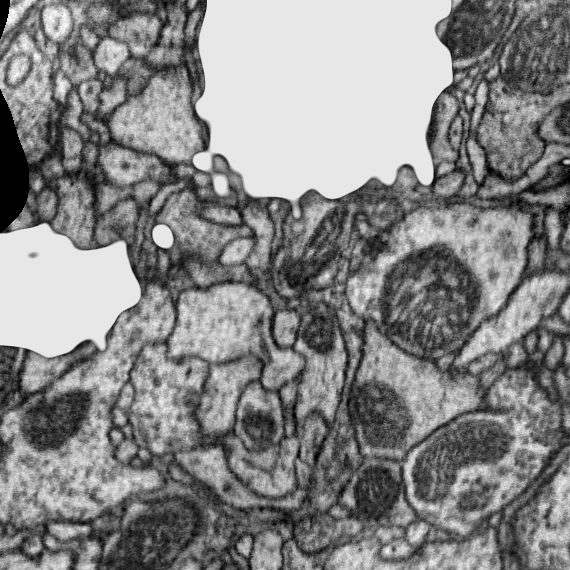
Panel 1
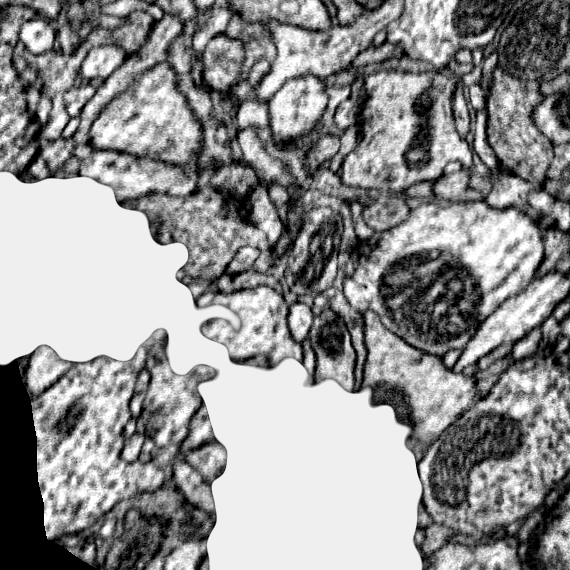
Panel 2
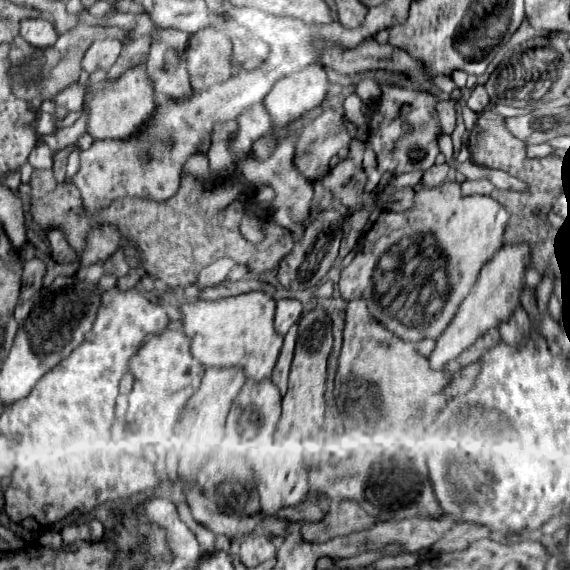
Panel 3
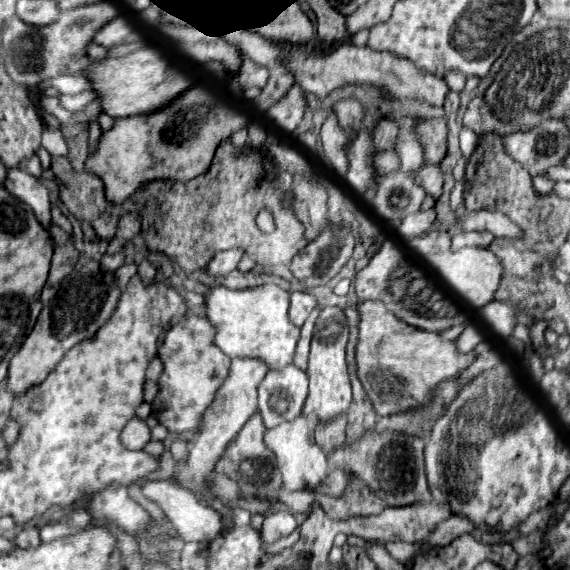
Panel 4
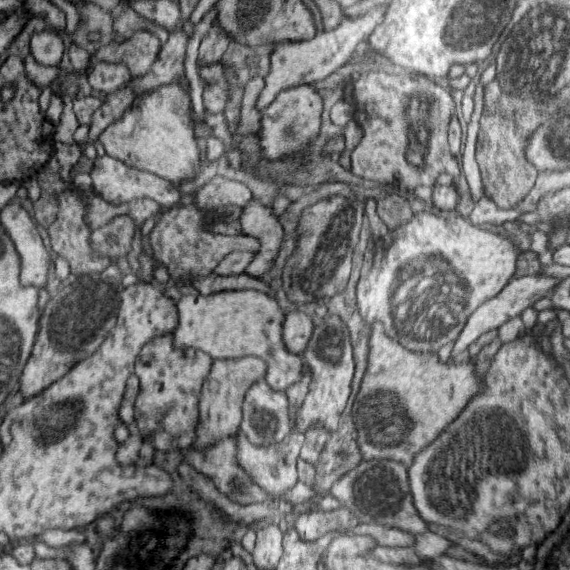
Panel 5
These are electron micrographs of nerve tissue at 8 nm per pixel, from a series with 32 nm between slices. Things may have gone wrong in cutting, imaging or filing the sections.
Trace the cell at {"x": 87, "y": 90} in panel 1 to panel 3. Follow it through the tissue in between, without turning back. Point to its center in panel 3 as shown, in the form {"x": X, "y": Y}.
{"x": 72, "y": 99}

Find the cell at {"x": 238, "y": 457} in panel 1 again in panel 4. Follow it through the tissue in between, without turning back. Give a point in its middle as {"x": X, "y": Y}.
{"x": 303, "y": 465}

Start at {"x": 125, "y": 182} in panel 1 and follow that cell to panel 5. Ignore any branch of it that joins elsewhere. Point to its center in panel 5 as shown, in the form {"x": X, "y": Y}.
{"x": 115, "y": 181}

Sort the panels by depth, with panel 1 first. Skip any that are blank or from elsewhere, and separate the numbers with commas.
1, 5, 2, 3, 4

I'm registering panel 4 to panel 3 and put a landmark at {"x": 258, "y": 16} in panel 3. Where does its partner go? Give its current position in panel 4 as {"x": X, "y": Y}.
{"x": 259, "y": 43}

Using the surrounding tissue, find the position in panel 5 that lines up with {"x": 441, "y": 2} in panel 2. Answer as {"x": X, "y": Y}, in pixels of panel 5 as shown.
{"x": 433, "y": 11}

